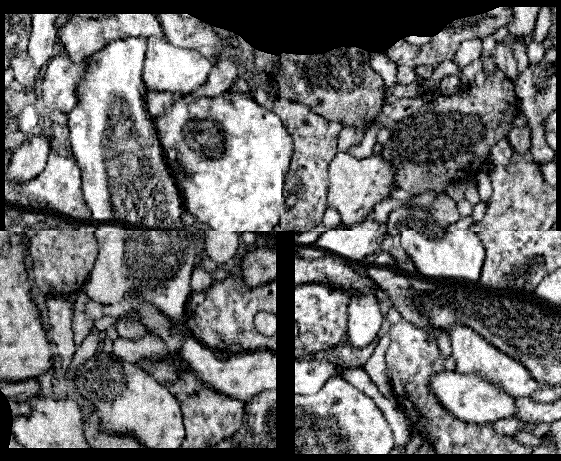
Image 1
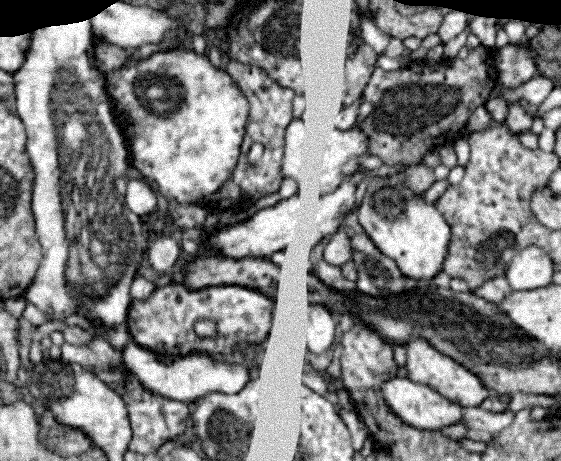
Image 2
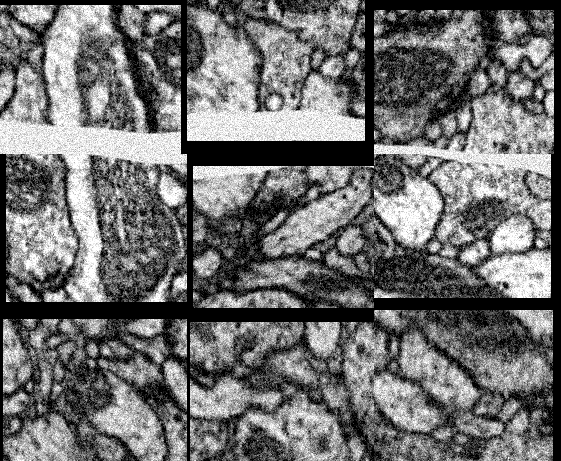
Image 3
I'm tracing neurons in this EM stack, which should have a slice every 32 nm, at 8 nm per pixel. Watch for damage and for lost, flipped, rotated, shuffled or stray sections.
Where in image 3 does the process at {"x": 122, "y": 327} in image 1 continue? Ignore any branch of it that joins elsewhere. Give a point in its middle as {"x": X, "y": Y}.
{"x": 115, "y": 350}

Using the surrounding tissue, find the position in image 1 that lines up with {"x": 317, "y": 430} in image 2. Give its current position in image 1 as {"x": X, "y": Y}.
{"x": 354, "y": 424}

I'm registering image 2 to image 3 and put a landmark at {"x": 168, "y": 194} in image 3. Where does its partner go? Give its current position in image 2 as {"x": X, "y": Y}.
{"x": 133, "y": 199}

